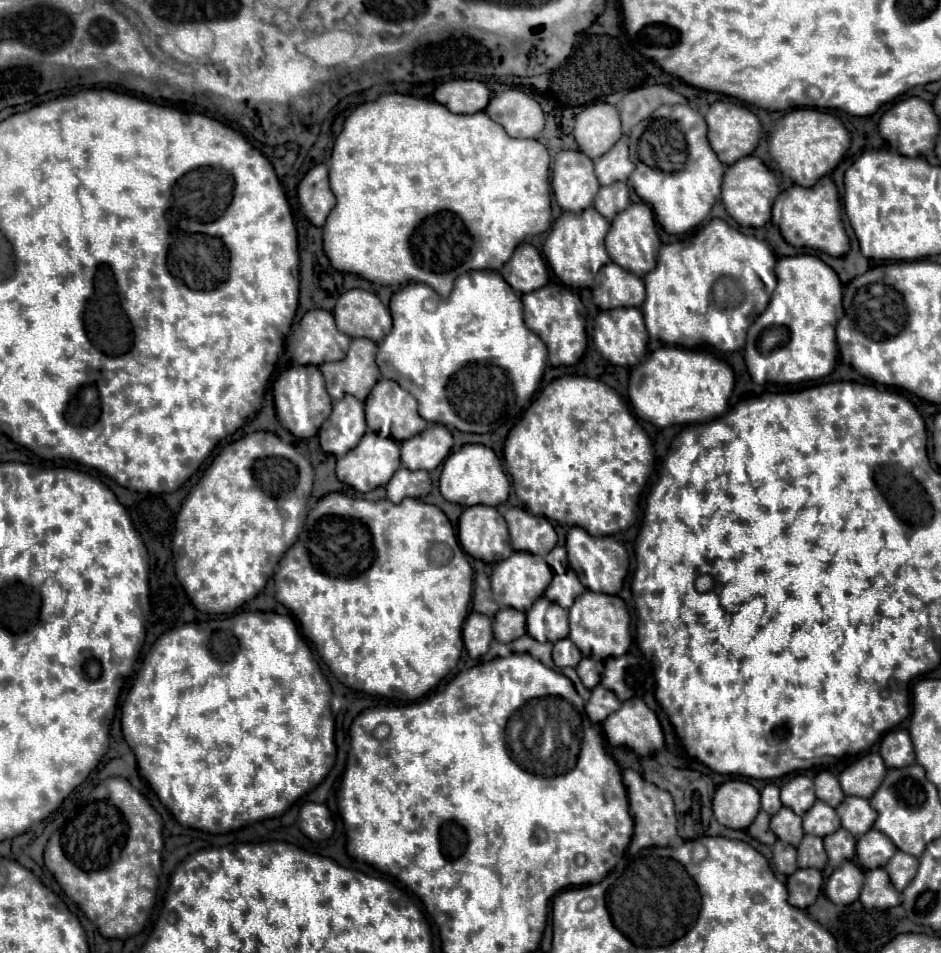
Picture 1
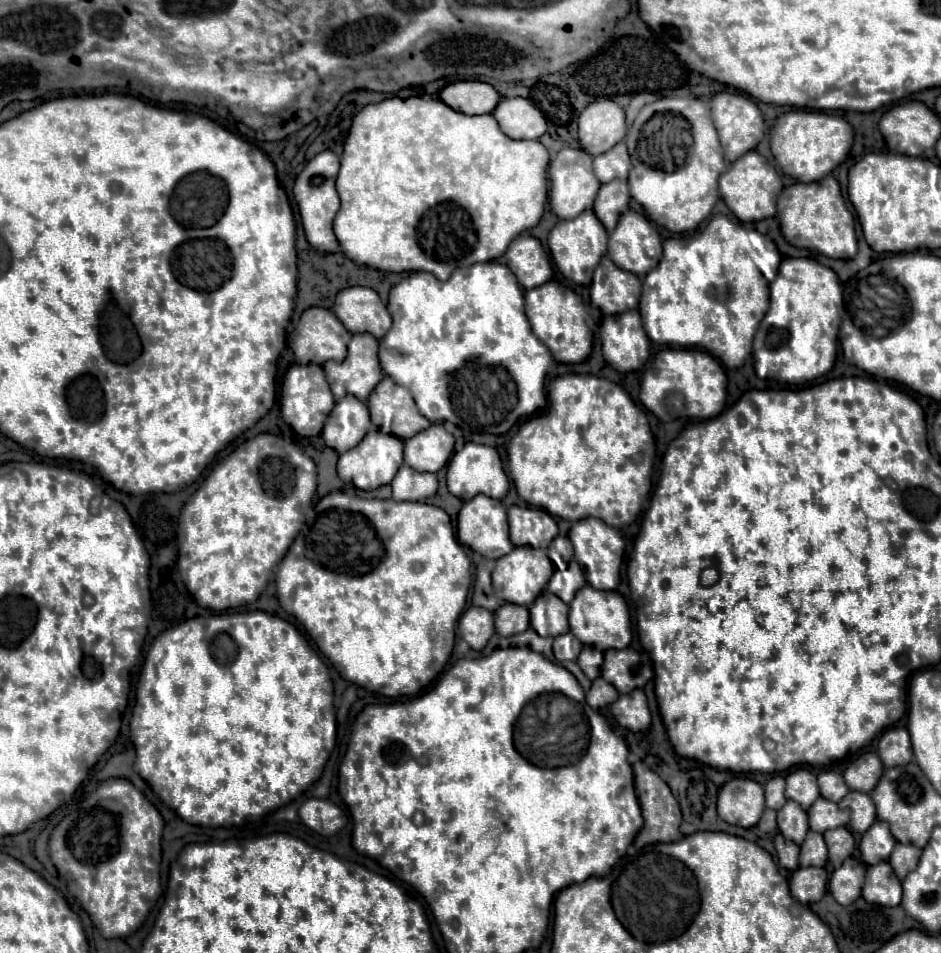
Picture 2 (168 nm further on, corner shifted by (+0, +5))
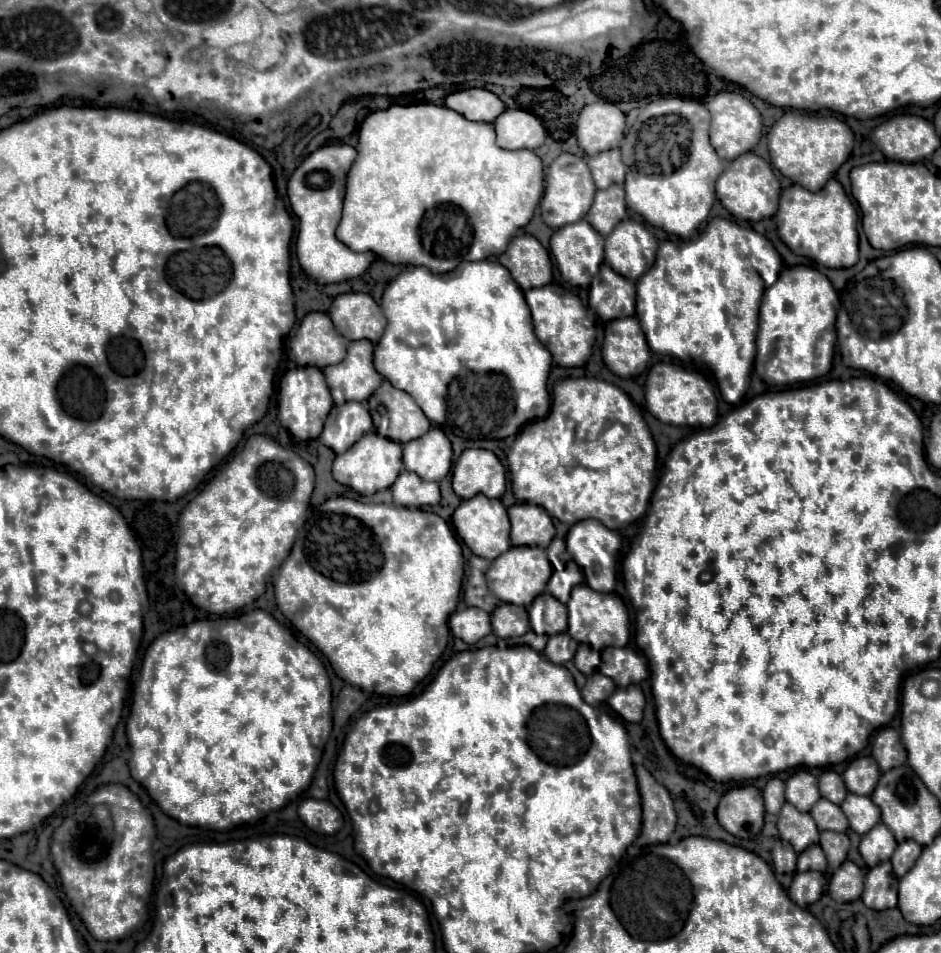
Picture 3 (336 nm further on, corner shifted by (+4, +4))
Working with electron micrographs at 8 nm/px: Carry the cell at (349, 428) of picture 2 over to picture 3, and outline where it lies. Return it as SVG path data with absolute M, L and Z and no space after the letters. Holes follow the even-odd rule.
M346 402L330 410L320 440L336 454L342 454L348 450L348 446L356 444L364 434L372 430L374 426L368 408L360 402Z

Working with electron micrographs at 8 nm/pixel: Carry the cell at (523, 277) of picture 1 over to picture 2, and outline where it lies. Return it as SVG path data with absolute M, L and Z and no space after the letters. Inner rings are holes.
M532 235L516 237L498 261L512 269L524 289L534 289L536 285L542 285L552 277L552 265L548 261L548 255L542 249L540 241Z

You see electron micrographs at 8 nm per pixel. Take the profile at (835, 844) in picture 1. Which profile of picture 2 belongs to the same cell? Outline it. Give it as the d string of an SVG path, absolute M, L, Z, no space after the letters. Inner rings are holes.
M848 827L830 829L830 831L824 833L824 839L826 839L826 845L828 845L828 859L834 867L840 867L842 861L852 855L854 845L856 845Z

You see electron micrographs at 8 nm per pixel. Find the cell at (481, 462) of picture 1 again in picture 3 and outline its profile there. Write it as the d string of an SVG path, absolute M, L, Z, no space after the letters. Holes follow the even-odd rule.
M464 450L452 472L452 488L460 498L484 494L502 498L506 490L506 472L490 450Z

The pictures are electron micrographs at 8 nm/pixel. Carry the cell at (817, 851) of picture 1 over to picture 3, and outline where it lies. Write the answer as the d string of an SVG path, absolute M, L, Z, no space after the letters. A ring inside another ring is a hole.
M818 844L798 854L798 872L808 872L808 870L818 870L818 872L826 870L826 858Z

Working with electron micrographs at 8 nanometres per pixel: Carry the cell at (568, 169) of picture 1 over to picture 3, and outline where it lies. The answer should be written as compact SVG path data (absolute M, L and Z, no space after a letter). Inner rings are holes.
M560 154L550 164L548 174L546 174L546 190L544 190L544 198L540 202L542 220L550 228L560 228L560 226L578 222L588 214L594 194L596 194L596 184L592 182L592 174L588 170L586 160L580 156L574 156L574 154Z

